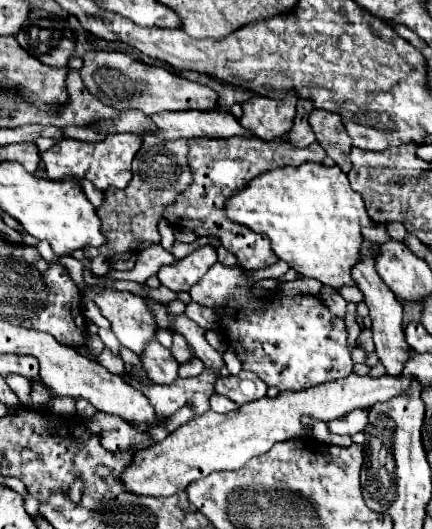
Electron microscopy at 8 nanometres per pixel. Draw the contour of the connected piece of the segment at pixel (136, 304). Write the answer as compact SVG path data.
M88 286L82 288L82 294L98 306L100 314L104 318L108 318L108 322L112 324L112 332L116 334L116 338L120 340L120 344L126 346L126 348L130 348L132 352L142 354L142 350L148 344L148 340L154 340L156 338L156 328L158 326L156 326L156 322L152 318L152 312L148 310L148 306L146 306L146 302L144 302L142 296L132 294L132 292L112 290L112 288L104 288L102 292L94 292Z

